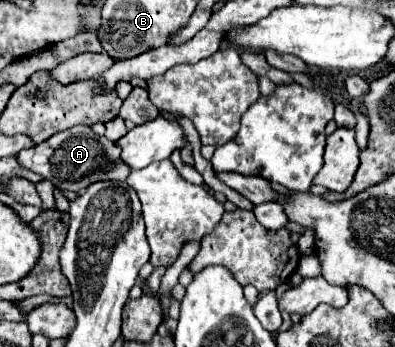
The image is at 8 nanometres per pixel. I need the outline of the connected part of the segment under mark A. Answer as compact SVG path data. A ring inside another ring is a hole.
M74 126L70 130L58 132L52 138L44 140L42 144L22 150L18 154L18 162L24 168L34 170L42 178L56 184L56 188L72 192L78 192L98 180L126 180L128 174L132 172L130 166L124 166L124 162L120 162L120 148L114 142L106 140L104 136L94 134L90 126ZM54 158L56 158L56 174L54 174Z

